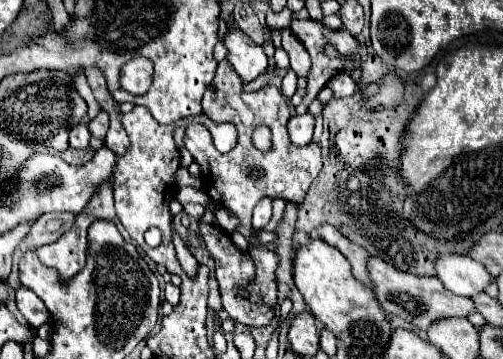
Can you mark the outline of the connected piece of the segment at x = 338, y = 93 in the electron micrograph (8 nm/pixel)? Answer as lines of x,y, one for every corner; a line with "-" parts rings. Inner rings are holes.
340,73
340,75
332,77
330,83
328,83
328,87
332,89
334,97
350,97
350,95
354,95
354,91
356,91
356,83
354,83
352,77
346,75
346,73

